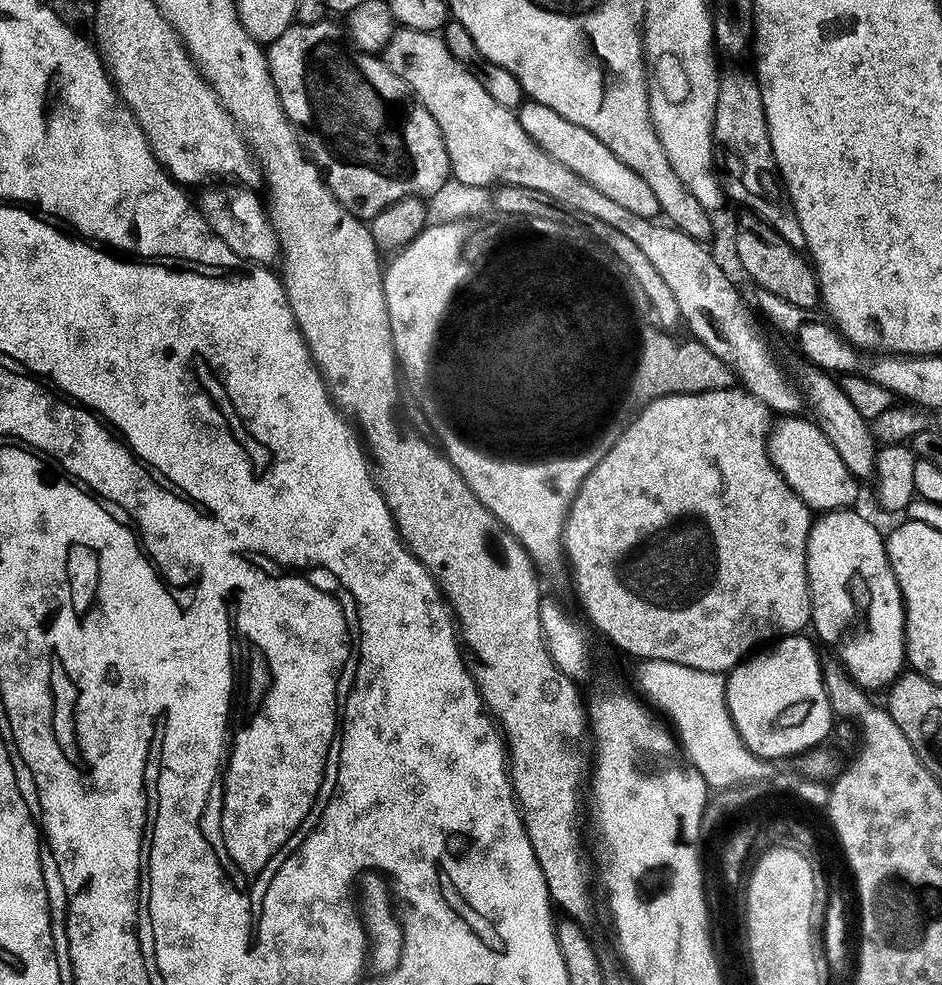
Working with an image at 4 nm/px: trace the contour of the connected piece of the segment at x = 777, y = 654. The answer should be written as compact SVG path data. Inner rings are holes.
M797 634L777 639L771 646L760 650L765 652L749 655L727 673L724 688L729 716L742 742L763 760L780 762L783 756L799 757L823 745L833 731L834 717L828 701L828 688L820 673L820 660L815 648L805 638L805 635Z

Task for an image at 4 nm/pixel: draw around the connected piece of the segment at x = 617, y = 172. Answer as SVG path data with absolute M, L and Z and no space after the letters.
M524 102L518 108L518 115L526 134L530 136L542 148L546 154L550 154L562 166L566 166L574 174L578 174L590 186L602 190L606 198L618 202L630 210L630 214L656 218L661 215L658 200L653 190L630 168L626 166L590 130L582 130L582 126L574 126L574 122L566 122L562 114L550 110L550 106L542 106L535 102Z

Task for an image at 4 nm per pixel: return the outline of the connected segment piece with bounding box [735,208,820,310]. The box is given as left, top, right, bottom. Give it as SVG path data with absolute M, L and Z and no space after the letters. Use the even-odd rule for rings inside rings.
M741 209L737 213L737 222L736 258L744 266L747 277L751 281L754 280L761 291L777 294L791 305L810 310L815 303L818 304L820 300L819 284L816 281L813 267L805 260L805 257L782 239L751 209Z

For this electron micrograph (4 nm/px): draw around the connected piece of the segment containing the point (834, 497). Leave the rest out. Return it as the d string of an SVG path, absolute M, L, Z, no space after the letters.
M783 417L778 420L778 424L773 425L768 435L768 456L771 458L772 465L779 470L780 476L790 486L792 492L796 493L798 498L802 498L802 502L808 505L812 510L835 510L838 508L851 509L852 504L859 494L861 485L855 476L849 476L846 466L839 457L838 452L834 450L834 446L830 445L825 434L820 432L819 427L813 421L804 420L805 417Z

